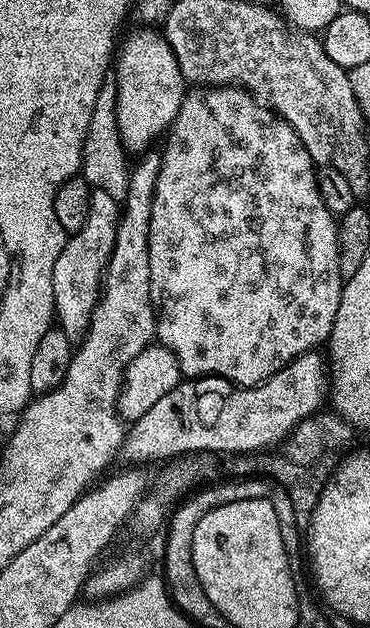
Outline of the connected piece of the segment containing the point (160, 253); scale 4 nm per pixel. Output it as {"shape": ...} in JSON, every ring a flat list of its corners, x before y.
{"shape":[[202,87,187,92,176,119,165,134,165,141,166,146,160,149,160,175,156,179,148,223,148,271,157,344,178,360,176,369,183,378,216,376,239,387,261,385,302,353,317,350,321,341,322,344,329,342,334,316,340,307,344,278,338,262,338,226,335,214,330,213,320,199,315,163,289,123,258,105,248,92,238,87]]}

